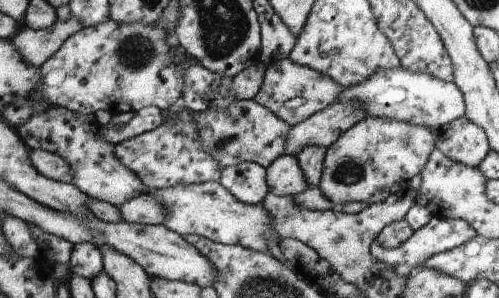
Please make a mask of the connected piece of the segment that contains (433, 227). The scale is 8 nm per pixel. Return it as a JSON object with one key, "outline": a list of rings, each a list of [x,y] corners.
{"outline":[[[434,217],[422,228],[415,230],[413,235],[402,246],[393,249],[383,248],[379,242],[371,244],[370,252],[373,258],[381,260],[385,266],[389,266],[397,276],[409,277],[415,270],[421,268],[423,262],[435,254],[440,254],[469,242],[475,238],[475,230],[463,219],[451,219],[450,217]]]}

